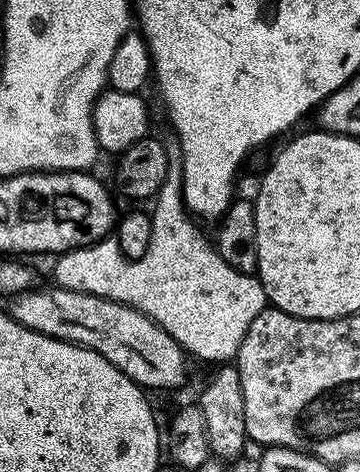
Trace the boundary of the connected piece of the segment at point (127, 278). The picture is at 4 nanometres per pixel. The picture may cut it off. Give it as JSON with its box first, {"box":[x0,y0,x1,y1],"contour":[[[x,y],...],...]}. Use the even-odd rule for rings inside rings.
{"box":[55,177,269,364],"contour":[[[175,177],[166,179],[154,205],[150,210],[150,248],[141,258],[128,258],[115,236],[109,236],[59,255],[55,259],[55,285],[102,296],[142,312],[170,332],[185,355],[193,359],[201,358],[211,364],[231,363],[246,336],[246,328],[269,305],[259,277],[230,268],[215,245],[204,239],[184,205],[182,186],[177,179],[175,182]]]}

